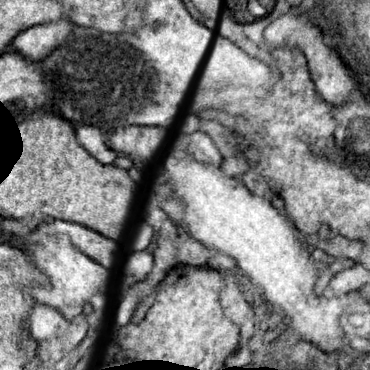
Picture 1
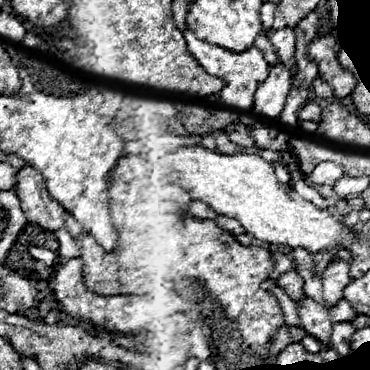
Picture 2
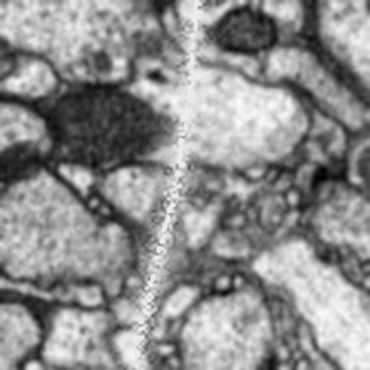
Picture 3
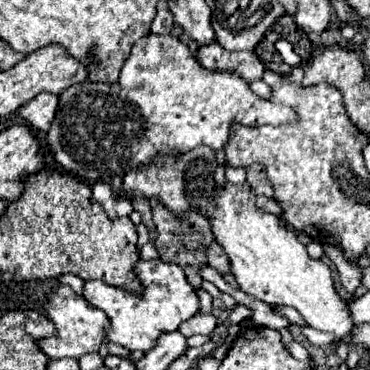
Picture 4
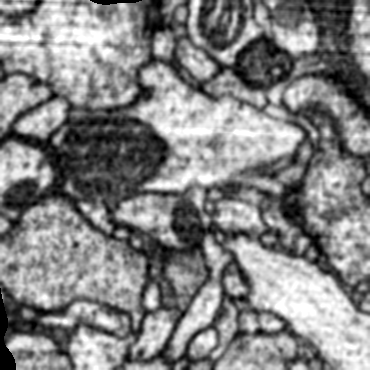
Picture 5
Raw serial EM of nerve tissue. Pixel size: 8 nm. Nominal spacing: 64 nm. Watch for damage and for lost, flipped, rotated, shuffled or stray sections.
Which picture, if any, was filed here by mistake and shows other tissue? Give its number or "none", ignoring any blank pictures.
none

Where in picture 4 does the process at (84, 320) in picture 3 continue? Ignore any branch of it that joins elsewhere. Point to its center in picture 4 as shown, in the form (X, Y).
(82, 330)

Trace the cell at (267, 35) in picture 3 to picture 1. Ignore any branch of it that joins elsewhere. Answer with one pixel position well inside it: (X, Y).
(237, 0)

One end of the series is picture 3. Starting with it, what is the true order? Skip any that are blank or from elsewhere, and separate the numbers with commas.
3, 5, 1, 2, 4

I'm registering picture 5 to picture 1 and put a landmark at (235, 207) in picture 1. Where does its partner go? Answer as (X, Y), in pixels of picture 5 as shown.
(279, 270)

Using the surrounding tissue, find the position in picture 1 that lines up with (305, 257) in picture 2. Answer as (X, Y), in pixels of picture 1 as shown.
(306, 260)

